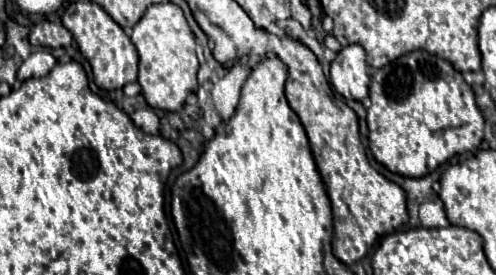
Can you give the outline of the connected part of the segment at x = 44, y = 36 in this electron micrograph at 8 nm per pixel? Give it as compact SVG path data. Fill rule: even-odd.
M42 20L30 30L28 36L32 46L46 46L46 48L66 48L72 44L72 34L60 22Z

